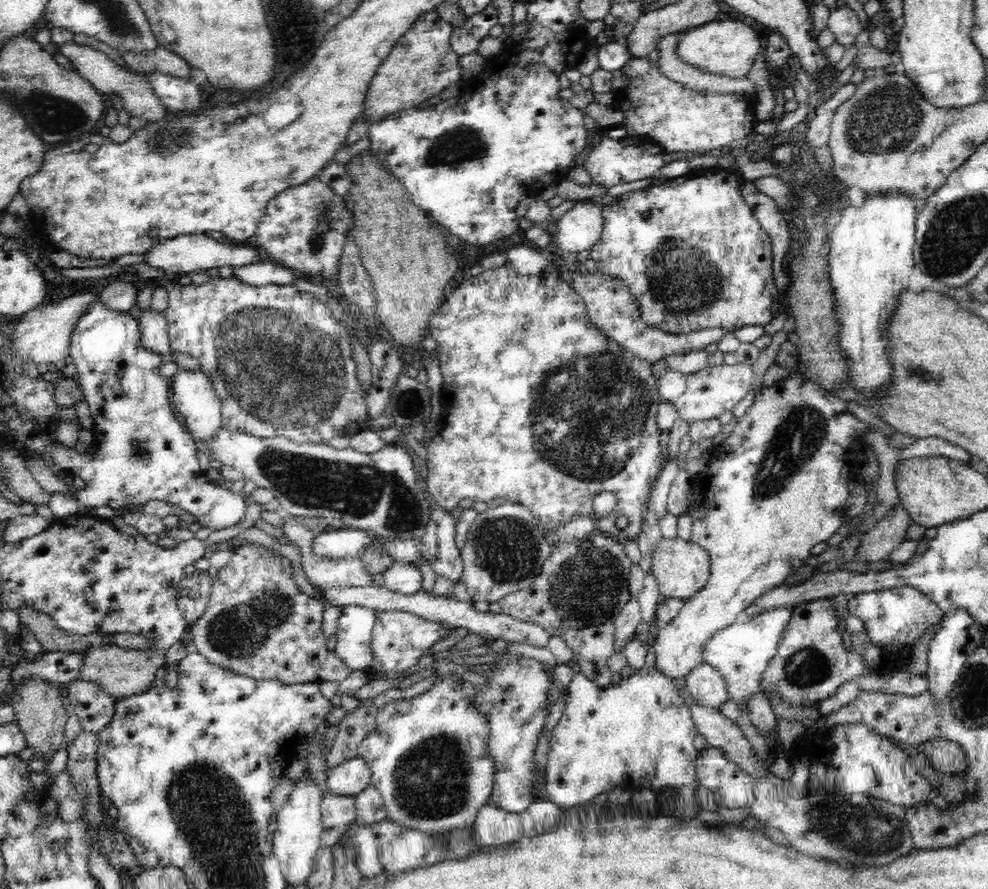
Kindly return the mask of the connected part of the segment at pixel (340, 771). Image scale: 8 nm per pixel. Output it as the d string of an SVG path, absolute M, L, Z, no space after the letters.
M354 757L327 770L324 790L330 796L356 796L371 783L370 765L362 757Z

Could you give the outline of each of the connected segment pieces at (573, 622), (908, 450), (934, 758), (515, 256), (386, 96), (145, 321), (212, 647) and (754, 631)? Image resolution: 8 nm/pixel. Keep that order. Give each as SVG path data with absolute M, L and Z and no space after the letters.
M598 530L586 534L586 538L556 542L532 586L489 603L489 611L539 624L550 636L562 637L572 649L580 673L596 686L607 687L612 685L610 678L613 675L606 664L615 653L614 615L631 597L629 574L632 564L624 551L624 542Z
M915 438L915 442L910 447L906 447L903 450L898 449L898 453L900 456L898 463L895 465L895 469L905 460L912 457L945 456L948 459L968 464L971 456L970 453L966 452L966 449L943 441L942 438Z
M930 739L926 742L920 743L916 746L917 750L924 756L930 759L931 766L940 771L941 773L948 773L952 775L961 774L964 775L963 770L967 767L967 760L965 759L962 747L955 742L948 739Z
M520 245L508 250L506 262L512 265L518 274L530 276L544 273L544 268L551 259L543 249Z
M430 10L418 16L410 30L396 40L388 58L379 64L371 78L366 98L363 99L362 116L370 121L370 126L390 115L417 108L424 100L439 95L448 85L461 79L459 56L451 47L453 30L449 22L440 18L435 10Z
M148 308L139 319L141 346L146 350L169 357L171 352L167 321L163 312Z
M244 544L233 549L231 560L213 580L208 606L188 630L192 632L193 649L211 663L258 681L276 679L291 685L324 681L341 683L346 680L353 670L335 651L326 647L326 637L322 633L322 612L327 605L301 592L292 578L292 572L288 557L259 544Z
M790 603L770 607L767 611L761 612L758 616L754 616L742 624L730 624L712 634L702 648L703 662L710 664L720 672L726 683L726 689L728 689L728 697L745 714L747 714L745 700L759 689L762 673L778 650L779 639L782 638L786 624L790 622L794 607Z

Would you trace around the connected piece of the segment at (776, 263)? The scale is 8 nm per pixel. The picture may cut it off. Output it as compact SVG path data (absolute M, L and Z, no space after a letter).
M744 181L740 187L743 199L753 210L753 216L762 225L766 234L770 236L773 256L772 275L774 284L781 294L786 293L789 288L791 278L787 272L782 271L782 258L789 250L791 234L787 227L787 222L779 212L779 207L772 197L760 192L753 181Z

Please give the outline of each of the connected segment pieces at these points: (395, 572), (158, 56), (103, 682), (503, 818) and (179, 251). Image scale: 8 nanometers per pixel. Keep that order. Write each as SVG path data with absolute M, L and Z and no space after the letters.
M393 562L380 576L388 589L400 594L416 594L422 589L422 574L419 567L410 563Z
M158 44L156 49L149 52L122 53L121 56L126 66L137 73L158 70L162 74L178 76L181 79L196 82L202 79L200 70L192 68L182 57L170 52L162 44Z
M112 644L91 646L82 653L85 654L85 660L78 679L98 683L102 690L115 699L140 694L149 689L157 670L164 665L164 652L150 649L125 649Z
M491 800L478 810L472 829L480 848L506 846L523 838L519 814L498 809Z
M185 234L171 239L154 242L146 254L146 262L154 268L160 268L164 272L178 272L178 274L188 275L188 272L205 272L208 268L220 268L221 266L231 266L238 268L244 264L254 264L254 262L266 261L262 250L256 249L251 243L248 245L232 246L230 243L224 243L220 239L212 239L205 234Z

